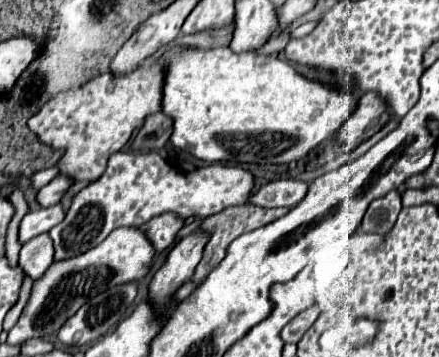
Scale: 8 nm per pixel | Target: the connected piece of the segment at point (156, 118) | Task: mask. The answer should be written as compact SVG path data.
M156 112L146 118L144 126L140 128L140 132L136 134L136 138L132 142L132 148L140 150L140 152L160 150L168 142L170 134L172 134L172 120L166 114Z

